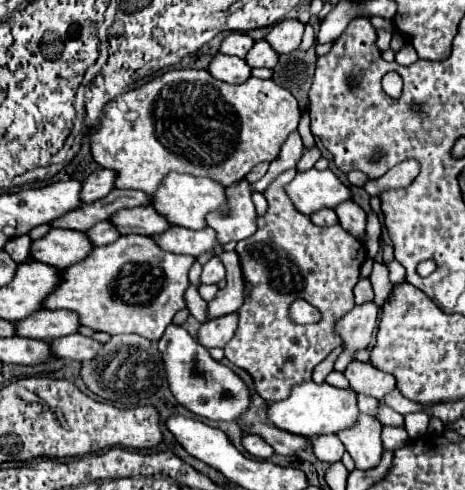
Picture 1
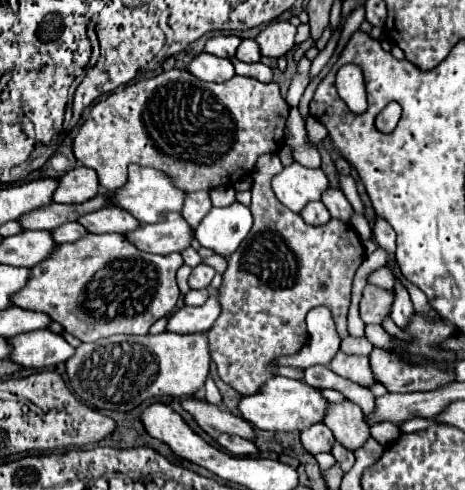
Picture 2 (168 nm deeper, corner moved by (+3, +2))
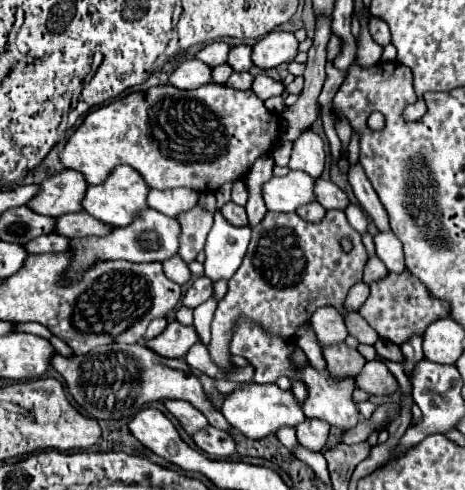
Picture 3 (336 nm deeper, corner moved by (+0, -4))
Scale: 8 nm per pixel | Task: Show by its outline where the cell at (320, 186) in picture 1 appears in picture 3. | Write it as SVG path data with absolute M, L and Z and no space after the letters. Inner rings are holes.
M289 171L285 177L271 177L263 185L263 199L269 211L291 213L315 201L315 179L305 171Z

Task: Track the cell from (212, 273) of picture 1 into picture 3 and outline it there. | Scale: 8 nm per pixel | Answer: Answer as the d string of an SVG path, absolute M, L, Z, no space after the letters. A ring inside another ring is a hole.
M199 277L199 279L195 279L193 285L187 289L187 293L185 293L185 297L183 297L183 305L195 309L195 307L201 305L203 301L207 301L211 295L213 295L213 283L209 283L209 279L205 279L205 277Z

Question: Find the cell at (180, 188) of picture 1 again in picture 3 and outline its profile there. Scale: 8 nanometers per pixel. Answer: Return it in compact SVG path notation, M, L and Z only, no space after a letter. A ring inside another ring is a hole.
M121 165L109 175L109 179L103 185L87 189L87 195L83 199L83 209L103 223L109 223L115 227L127 227L139 217L141 211L149 209L147 195L149 195L149 185L145 183L145 179L141 179L141 173L137 173L129 165Z

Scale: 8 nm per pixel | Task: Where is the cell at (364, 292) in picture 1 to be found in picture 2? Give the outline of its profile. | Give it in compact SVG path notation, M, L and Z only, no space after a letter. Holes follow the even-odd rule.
M366 285L360 301L360 319L364 323L382 323L390 315L390 305L394 303L394 291Z

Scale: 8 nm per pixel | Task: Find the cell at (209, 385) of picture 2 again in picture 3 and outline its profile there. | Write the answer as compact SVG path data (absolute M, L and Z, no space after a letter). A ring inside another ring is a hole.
M207 427L205 431L199 431L197 435L193 435L193 439L199 445L199 449L203 449L205 453L215 455L215 457L229 457L229 455L237 453L237 443L235 443L231 431Z

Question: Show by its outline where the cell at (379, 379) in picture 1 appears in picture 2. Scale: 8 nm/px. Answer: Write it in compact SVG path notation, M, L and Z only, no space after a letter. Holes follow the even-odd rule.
M338 351L334 355L334 361L330 361L328 365L336 375L346 377L362 387L368 387L372 383L376 383L368 357L360 357L360 355L346 355L344 351Z

